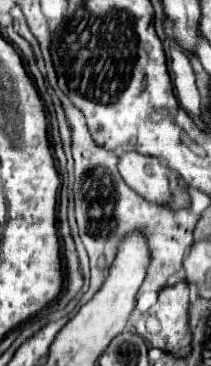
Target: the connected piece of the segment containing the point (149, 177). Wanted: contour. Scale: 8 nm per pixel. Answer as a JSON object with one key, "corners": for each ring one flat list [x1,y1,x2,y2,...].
{"corners":[[138,152,120,154,118,172,132,190,152,202,166,202,170,208,184,208,190,204,190,194,186,186,180,184,180,176,162,166,154,156]]}

